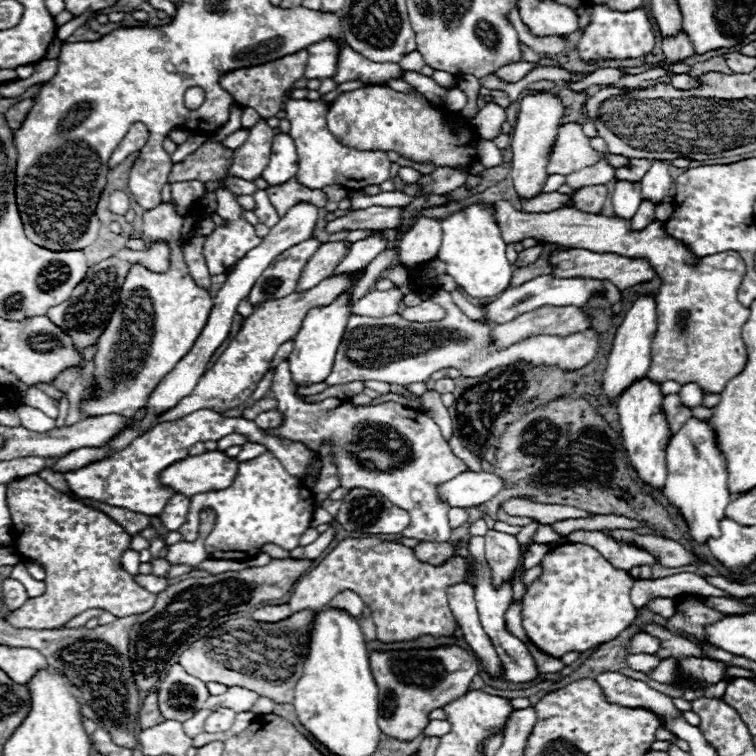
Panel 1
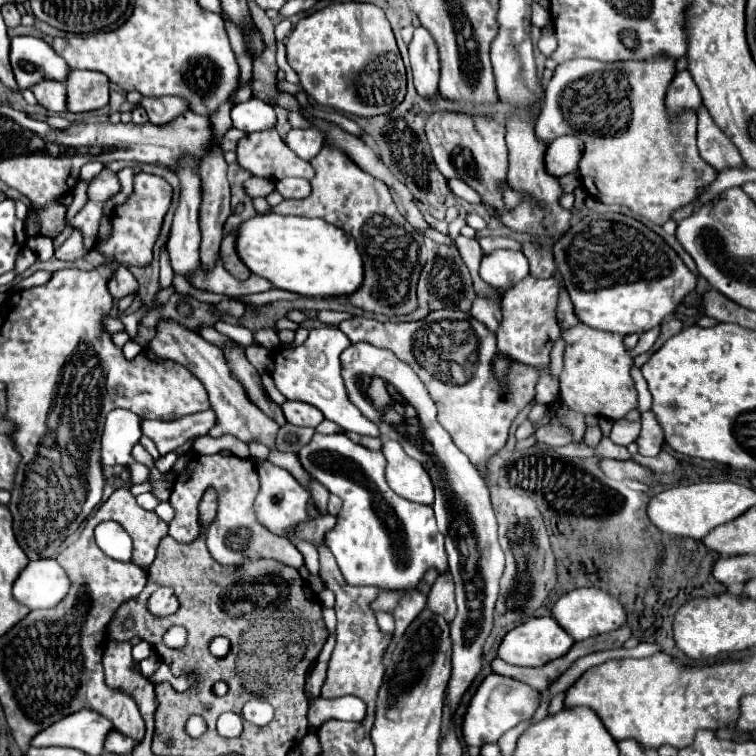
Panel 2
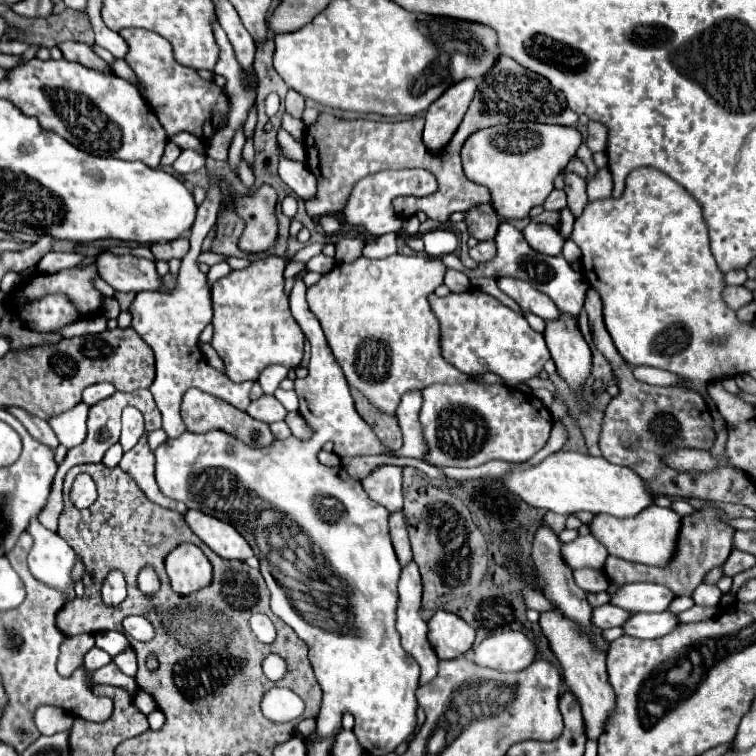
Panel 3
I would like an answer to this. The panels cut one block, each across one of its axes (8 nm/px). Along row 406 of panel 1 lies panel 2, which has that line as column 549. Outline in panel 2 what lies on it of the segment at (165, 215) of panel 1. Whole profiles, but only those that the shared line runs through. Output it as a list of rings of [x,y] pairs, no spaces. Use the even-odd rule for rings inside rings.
[[[654,56],[652,60],[626,60],[626,62],[600,62],[600,60],[568,60],[564,64],[560,64],[552,76],[552,80],[546,86],[546,94],[544,94],[544,102],[542,102],[542,110],[536,122],[536,136],[544,142],[552,142],[554,138],[562,136],[562,134],[574,134],[578,138],[584,140],[586,148],[582,154],[582,184],[588,190],[588,194],[592,194],[592,198],[604,202],[604,204],[622,204],[628,206],[630,210],[634,210],[640,216],[646,216],[648,220],[656,222],[656,224],[664,224],[666,220],[670,220],[670,216],[678,210],[684,208],[688,204],[692,204],[706,186],[710,186],[716,180],[716,170],[712,166],[706,164],[706,160],[700,158],[698,148],[696,148],[696,114],[694,112],[680,112],[678,116],[670,116],[666,110],[666,90],[672,82],[676,74],[676,60],[670,56]]]

